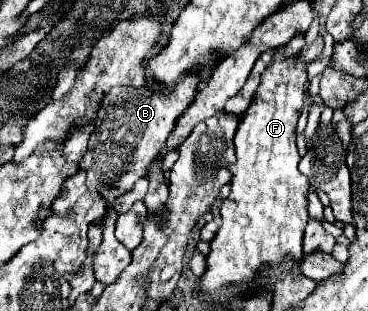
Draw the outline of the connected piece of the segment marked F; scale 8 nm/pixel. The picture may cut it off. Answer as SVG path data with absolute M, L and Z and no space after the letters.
M276 51L274 61L266 67L260 77L260 85L256 95L242 115L238 123L238 131L234 137L236 145L236 163L228 165L232 171L230 179L230 195L222 201L220 217L222 227L216 233L214 241L210 243L210 253L206 257L206 273L200 279L202 291L216 295L224 285L230 283L248 283L256 277L258 267L262 263L282 263L284 259L300 261L302 251L302 233L308 223L308 209L306 209L306 193L310 189L308 179L298 171L298 147L296 147L296 123L302 111L304 101L304 81L306 81L306 65L300 55L286 57Z

